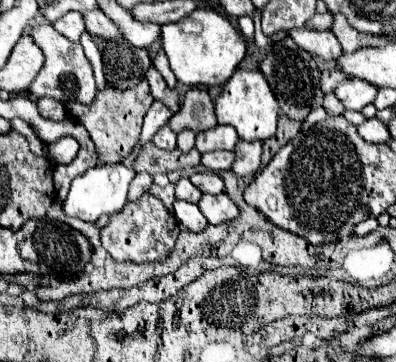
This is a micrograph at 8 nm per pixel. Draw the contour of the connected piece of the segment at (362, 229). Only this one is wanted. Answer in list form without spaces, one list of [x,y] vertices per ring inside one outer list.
[[[366,218],[364,222],[360,222],[358,226],[356,226],[356,236],[366,236],[366,234],[372,234],[374,230],[378,230],[380,228],[380,224],[378,224],[378,220],[376,218]]]

